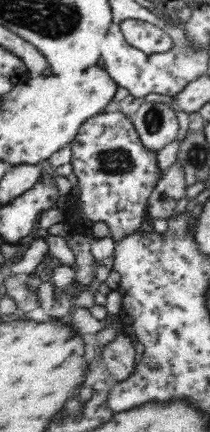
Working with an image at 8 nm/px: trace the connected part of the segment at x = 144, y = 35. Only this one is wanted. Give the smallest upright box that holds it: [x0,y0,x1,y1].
[120,19,172,55]

